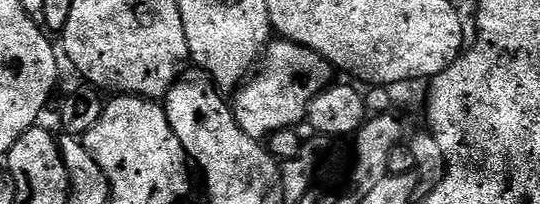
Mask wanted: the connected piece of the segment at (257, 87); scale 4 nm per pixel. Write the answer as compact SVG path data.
M270 40L263 64L236 90L237 98L232 98L231 108L239 127L248 137L268 139L275 131L300 126L308 118L311 103L334 80L333 76L333 66L315 51L294 41Z

